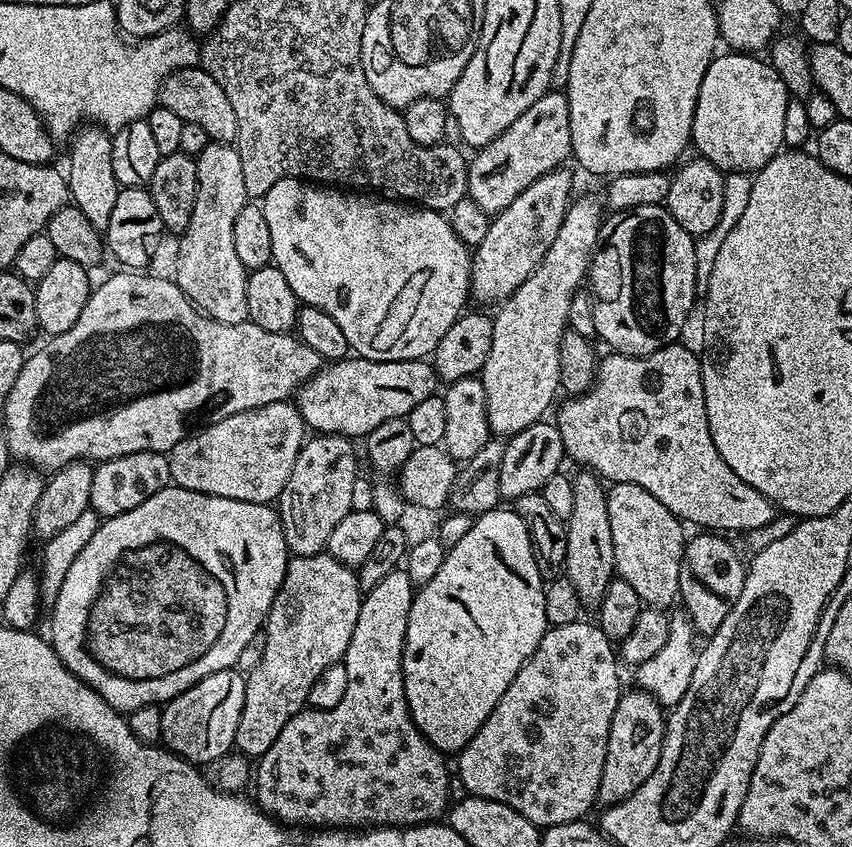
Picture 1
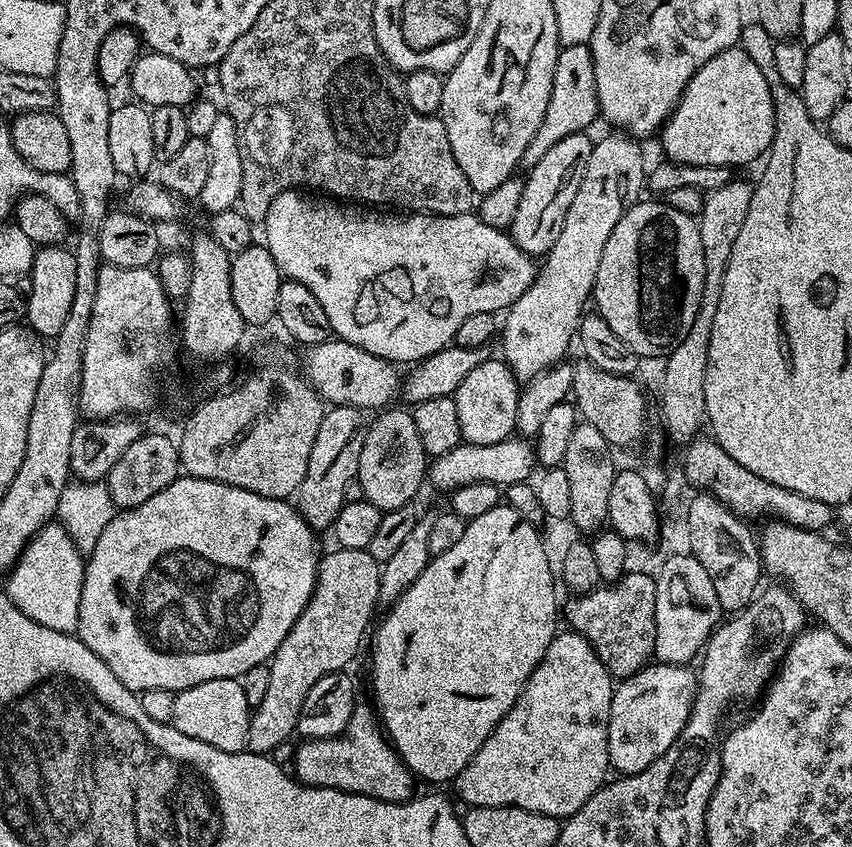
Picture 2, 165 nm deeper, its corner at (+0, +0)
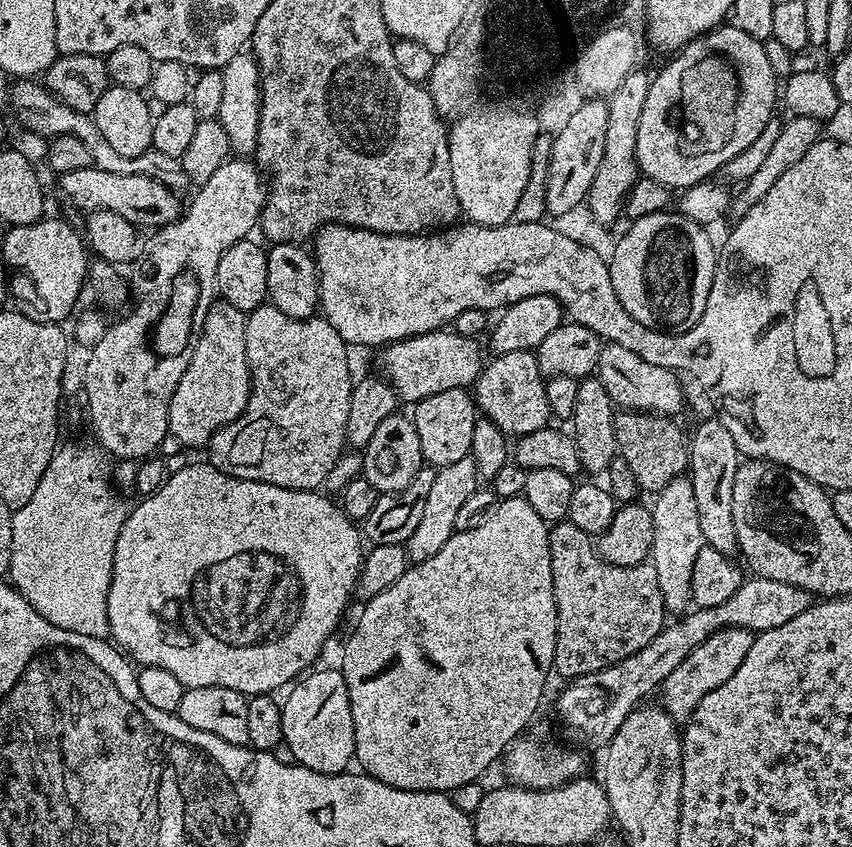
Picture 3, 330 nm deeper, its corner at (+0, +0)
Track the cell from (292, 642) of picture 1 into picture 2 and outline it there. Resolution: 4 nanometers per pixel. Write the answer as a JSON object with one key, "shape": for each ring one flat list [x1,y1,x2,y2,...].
{"shape":[[336,546,333,549,319,557,312,597,268,664,270,682,266,695,250,712,247,751,272,754,275,748,282,747,294,736,302,702,306,702,310,686,314,686,318,678,326,678,326,674,345,671,355,658,364,635,365,640,369,635,372,615,380,604,381,561,374,559,366,548,350,550]]}

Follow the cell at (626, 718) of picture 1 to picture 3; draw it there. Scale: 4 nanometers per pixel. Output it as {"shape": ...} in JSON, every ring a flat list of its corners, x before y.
{"shape":[[723,628,710,634,702,646,682,658,682,662,678,662,678,666,674,666,674,670,670,670,667,678,660,683,658,697,663,711,677,722,687,722,694,714,698,702,702,702,710,690,718,690,718,686,722,686,722,682,726,682,726,678,730,678,734,670,742,666,742,662,746,662,746,654,750,654,753,639,753,633,744,628]]}

